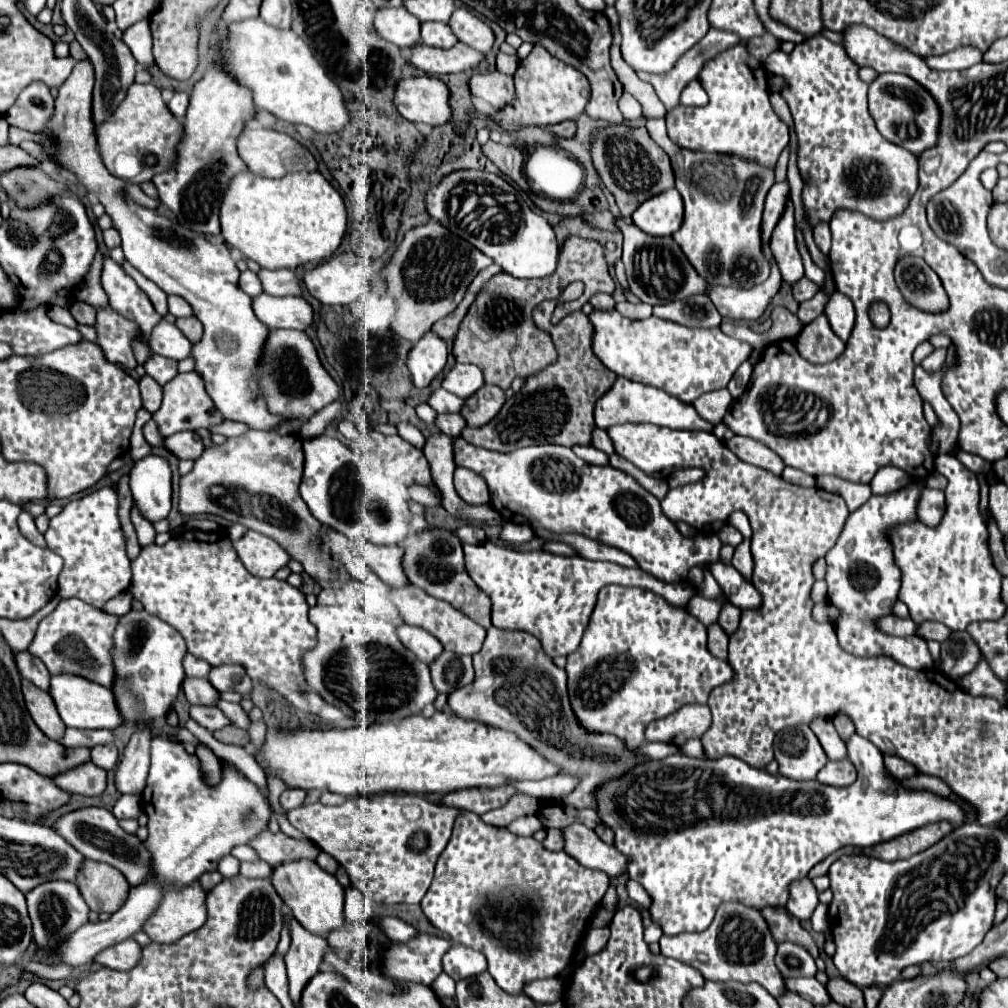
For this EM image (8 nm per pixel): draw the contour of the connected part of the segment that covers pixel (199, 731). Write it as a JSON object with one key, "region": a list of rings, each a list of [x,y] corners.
{"region":[[[191,719],[187,721],[187,729],[199,741],[205,741],[207,745],[211,745],[211,749],[213,749],[213,752],[219,759],[228,760],[240,769],[248,779],[251,779],[261,789],[261,792],[267,797],[267,802],[270,804],[269,790],[264,771],[244,747],[219,742],[209,731],[203,731],[203,727],[197,727],[195,723],[191,723]]]}

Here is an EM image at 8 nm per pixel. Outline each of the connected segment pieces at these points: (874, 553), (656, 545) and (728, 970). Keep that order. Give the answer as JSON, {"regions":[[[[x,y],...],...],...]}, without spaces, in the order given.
{"regions":[[[[909,483],[887,495],[871,495],[871,499],[853,511],[839,535],[835,547],[829,551],[827,559],[827,585],[829,599],[837,605],[843,615],[835,623],[839,643],[845,651],[871,657],[871,655],[889,655],[899,663],[911,669],[931,669],[933,659],[927,649],[925,639],[921,637],[889,637],[875,627],[875,619],[889,615],[893,603],[897,601],[897,593],[901,587],[901,569],[895,563],[893,543],[889,531],[903,523],[915,523],[917,507],[921,499],[923,487],[917,483]]],[[[457,437],[455,463],[459,467],[467,467],[475,471],[487,481],[491,491],[491,505],[503,517],[503,521],[529,525],[533,529],[547,529],[551,533],[587,535],[591,539],[597,539],[605,545],[611,545],[629,553],[643,571],[651,573],[653,577],[665,583],[681,583],[687,579],[687,573],[691,567],[705,563],[705,559],[709,561],[719,559],[721,541],[717,535],[697,535],[697,541],[691,537],[683,537],[677,525],[663,515],[659,507],[659,499],[651,495],[647,489],[643,489],[635,477],[611,465],[603,465],[603,467],[589,465],[577,455],[573,455],[571,447],[533,445],[533,447],[523,447],[511,453],[499,453],[499,451],[475,447],[471,443],[465,443],[461,437]]],[[[723,903],[717,909],[713,923],[701,933],[679,933],[679,935],[663,935],[659,939],[661,955],[679,959],[691,967],[695,967],[709,981],[739,981],[739,983],[759,983],[773,997],[781,997],[787,993],[785,979],[775,967],[775,951],[777,943],[771,937],[771,931],[761,919],[757,909],[745,907],[741,903]]]]}

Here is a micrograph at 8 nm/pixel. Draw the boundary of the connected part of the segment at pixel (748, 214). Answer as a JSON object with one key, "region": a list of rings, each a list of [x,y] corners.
{"region":[[[649,119],[647,131],[671,157],[677,177],[675,187],[685,203],[685,219],[681,229],[673,233],[673,239],[679,243],[699,277],[709,285],[743,289],[763,283],[769,277],[769,263],[761,255],[763,183],[773,183],[773,171],[729,155],[681,149],[669,139],[665,119]]]}

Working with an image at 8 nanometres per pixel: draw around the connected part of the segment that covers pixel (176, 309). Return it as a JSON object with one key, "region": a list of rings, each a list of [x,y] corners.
{"region":[[[169,295],[169,313],[173,313],[175,317],[191,317],[193,309],[191,309],[191,305],[183,297]]]}

